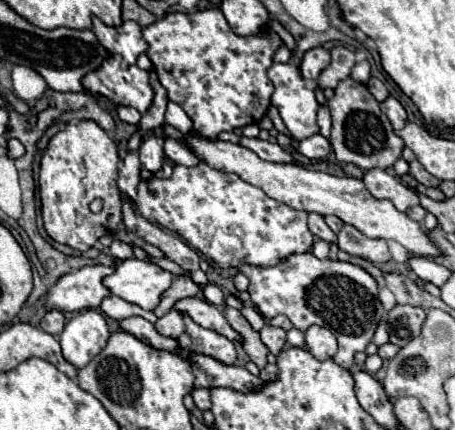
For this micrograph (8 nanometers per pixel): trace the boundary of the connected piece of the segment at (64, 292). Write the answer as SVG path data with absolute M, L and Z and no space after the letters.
M91 264L61 276L49 290L45 308L57 308L61 312L99 308L101 300L111 296L111 290L103 284L103 278L111 272L115 272L115 264Z

